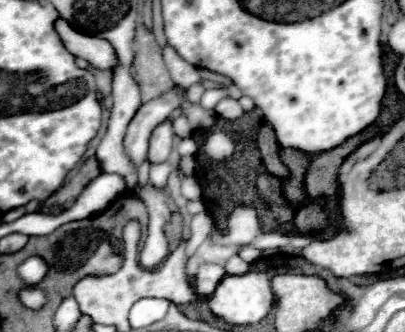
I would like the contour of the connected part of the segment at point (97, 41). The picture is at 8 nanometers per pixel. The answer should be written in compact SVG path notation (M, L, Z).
M64 19L56 21L56 31L62 37L66 49L76 57L86 59L92 67L102 69L102 71L112 71L118 65L116 51L106 39L82 35L82 33L74 31Z

